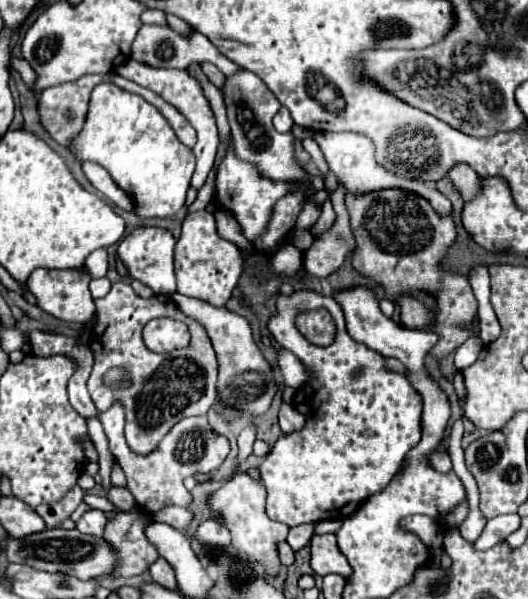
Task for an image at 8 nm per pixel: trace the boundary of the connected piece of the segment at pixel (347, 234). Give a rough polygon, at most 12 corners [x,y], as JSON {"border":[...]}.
{"border":[[345,189],[329,197],[335,223],[303,253],[305,271],[335,273],[357,247]]}

